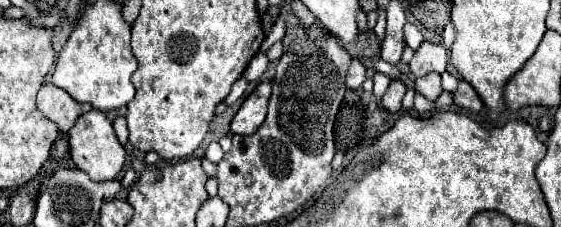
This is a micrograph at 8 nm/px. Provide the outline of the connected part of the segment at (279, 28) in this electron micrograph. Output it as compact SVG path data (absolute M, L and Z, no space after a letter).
M278 17L278 21L274 23L274 27L272 27L272 31L266 35L266 39L264 39L264 45L260 47L260 51L264 53L270 45L274 45L274 43L278 43L278 41L282 41L282 37L284 37L284 27L286 27L286 23L284 23L284 19L282 17Z

